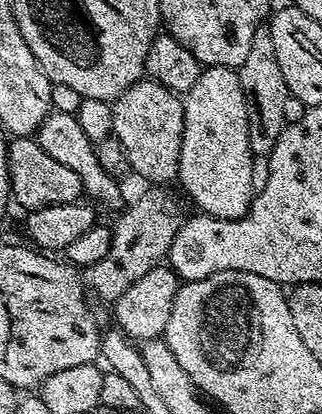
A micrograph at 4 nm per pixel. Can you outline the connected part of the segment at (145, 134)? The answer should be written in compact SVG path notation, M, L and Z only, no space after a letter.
M139 80L132 84L124 93L115 98L114 108L114 132L113 137L120 140L124 152L130 161L131 171L142 178L147 178L150 184L170 184L178 177L178 165L180 164L180 148L182 147L182 133L184 132L184 112L182 111L183 99L164 88L159 82Z

